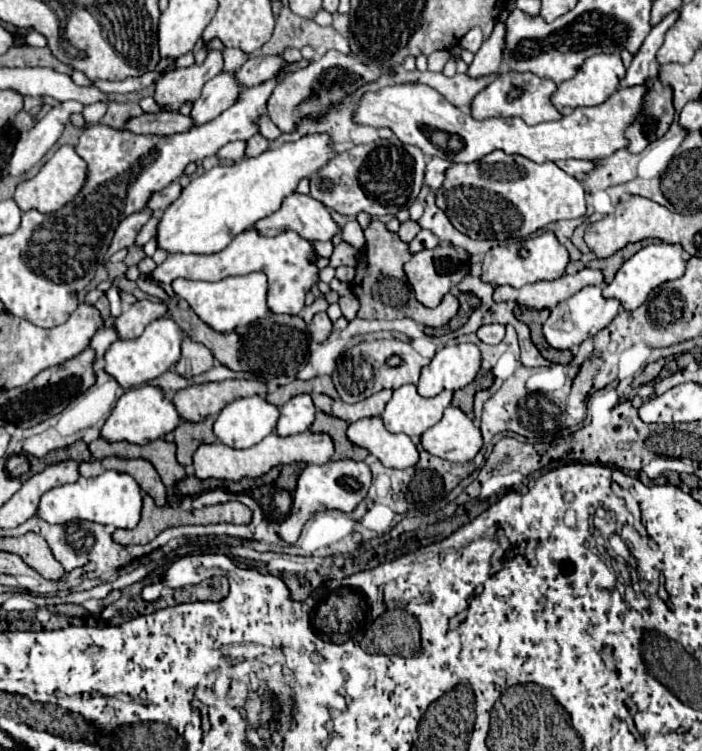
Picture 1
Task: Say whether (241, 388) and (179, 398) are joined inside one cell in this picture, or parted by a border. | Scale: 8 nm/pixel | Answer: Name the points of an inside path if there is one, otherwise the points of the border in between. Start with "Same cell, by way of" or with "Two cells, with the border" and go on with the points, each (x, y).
Same cell, by way of (210, 396)

